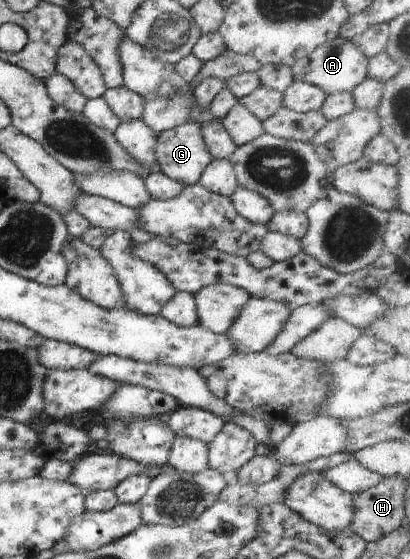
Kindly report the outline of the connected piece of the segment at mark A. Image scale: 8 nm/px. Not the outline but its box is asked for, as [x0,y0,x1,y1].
[289,37,369,95]

